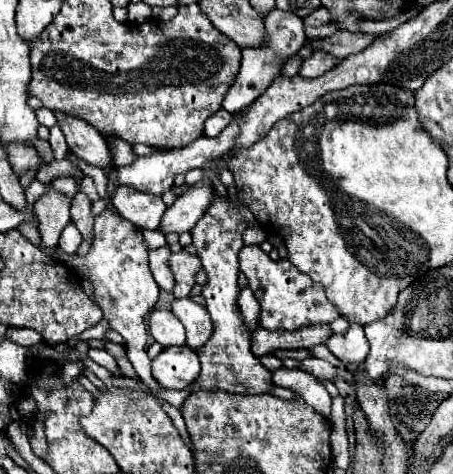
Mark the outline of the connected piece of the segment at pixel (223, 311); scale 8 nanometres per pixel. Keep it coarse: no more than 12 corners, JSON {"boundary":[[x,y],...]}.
{"boundary":[[213,196],[191,230],[215,332],[197,390],[265,394],[271,372],[249,348],[237,306],[247,228]]}

